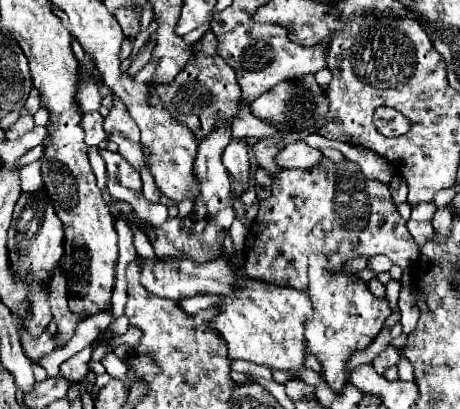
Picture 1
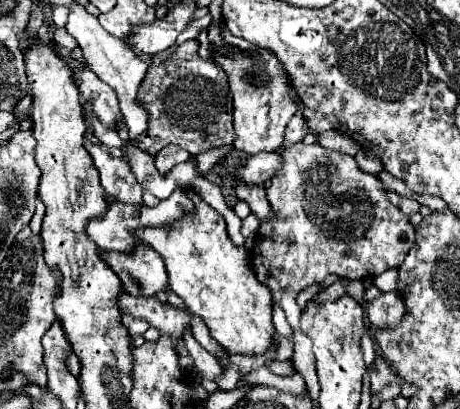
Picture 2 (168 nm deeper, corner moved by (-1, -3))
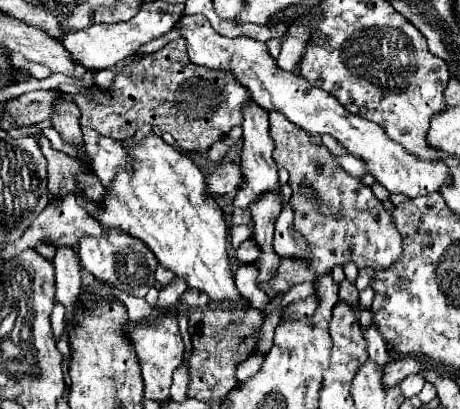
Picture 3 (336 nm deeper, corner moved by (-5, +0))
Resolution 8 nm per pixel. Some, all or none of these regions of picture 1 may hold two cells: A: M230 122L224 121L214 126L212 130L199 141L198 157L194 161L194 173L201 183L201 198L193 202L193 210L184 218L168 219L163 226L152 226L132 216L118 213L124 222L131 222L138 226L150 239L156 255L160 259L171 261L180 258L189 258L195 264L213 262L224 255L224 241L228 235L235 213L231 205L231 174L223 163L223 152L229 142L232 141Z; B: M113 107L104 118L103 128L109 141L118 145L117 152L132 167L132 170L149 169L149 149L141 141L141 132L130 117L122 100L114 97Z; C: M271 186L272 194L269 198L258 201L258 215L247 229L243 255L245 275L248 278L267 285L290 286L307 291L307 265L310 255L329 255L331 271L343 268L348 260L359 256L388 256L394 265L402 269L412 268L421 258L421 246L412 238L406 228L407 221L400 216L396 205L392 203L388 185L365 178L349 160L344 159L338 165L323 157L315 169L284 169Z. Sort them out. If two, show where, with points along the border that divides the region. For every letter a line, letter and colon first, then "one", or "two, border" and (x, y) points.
A: one
B: one
C: one

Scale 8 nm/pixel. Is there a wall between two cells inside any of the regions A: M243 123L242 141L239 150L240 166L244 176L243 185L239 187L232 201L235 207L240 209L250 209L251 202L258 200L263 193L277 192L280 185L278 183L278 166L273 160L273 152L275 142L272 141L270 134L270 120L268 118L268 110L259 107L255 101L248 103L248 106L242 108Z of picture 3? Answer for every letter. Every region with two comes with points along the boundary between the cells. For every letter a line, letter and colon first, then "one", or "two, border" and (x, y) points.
A: one

